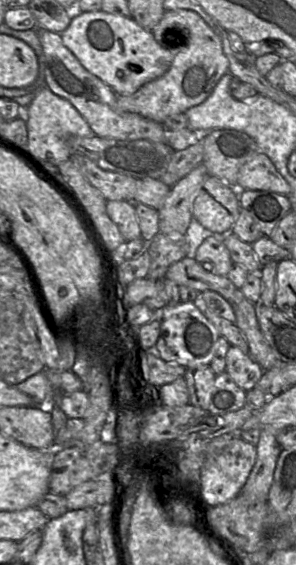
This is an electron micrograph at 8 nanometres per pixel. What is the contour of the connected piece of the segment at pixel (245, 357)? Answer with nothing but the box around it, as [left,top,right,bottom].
[226,345,264,392]

